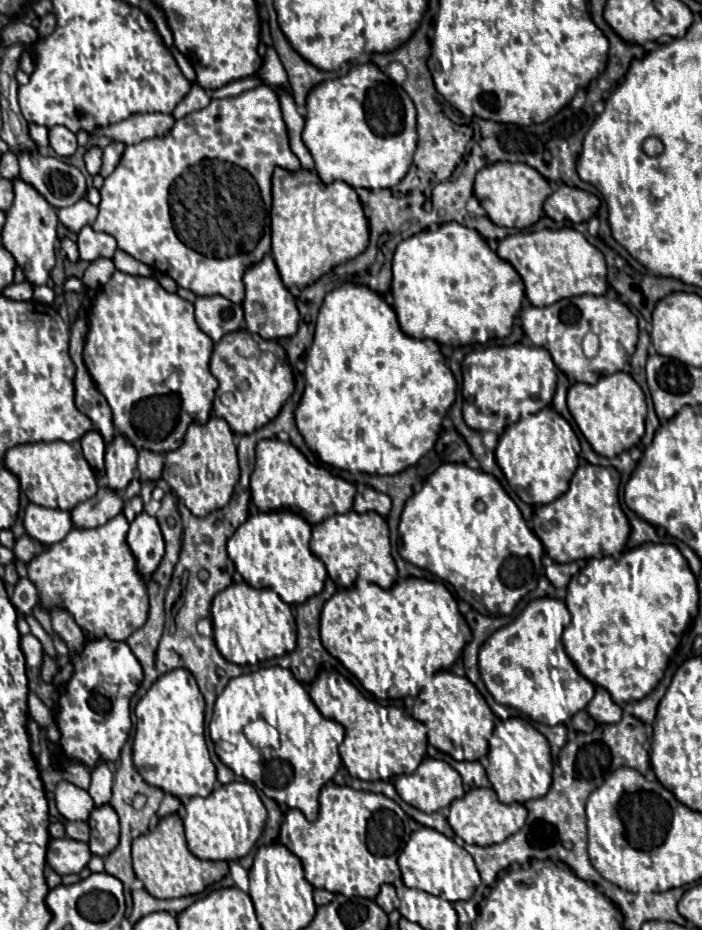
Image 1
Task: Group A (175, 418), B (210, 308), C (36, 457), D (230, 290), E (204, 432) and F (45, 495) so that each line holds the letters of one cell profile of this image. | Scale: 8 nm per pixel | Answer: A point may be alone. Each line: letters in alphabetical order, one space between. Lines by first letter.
A
B
C F
D
E

